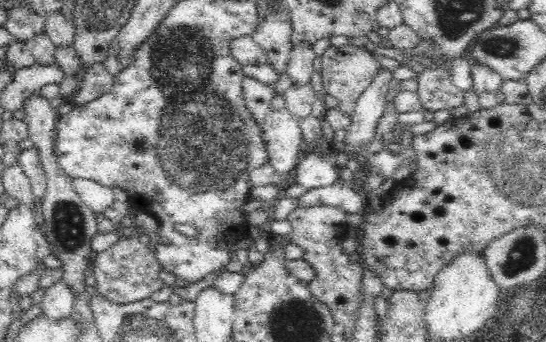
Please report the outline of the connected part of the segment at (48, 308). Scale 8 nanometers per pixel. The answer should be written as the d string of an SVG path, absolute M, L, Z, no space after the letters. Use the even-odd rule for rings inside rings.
M60 279L46 289L41 303L42 312L50 320L62 319L73 313L74 303L76 303L74 290Z

